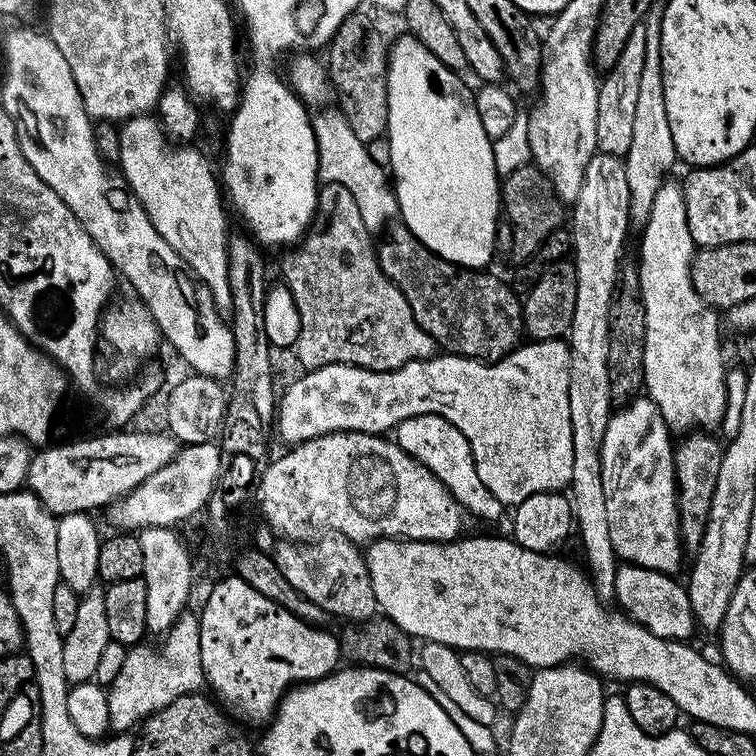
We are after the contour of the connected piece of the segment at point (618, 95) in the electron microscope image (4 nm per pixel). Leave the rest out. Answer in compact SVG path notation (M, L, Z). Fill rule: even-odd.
M643 23L630 30L618 62L603 73L598 90L598 138L597 149L606 155L623 158L630 150L630 138L634 134L634 109L638 103L638 85L642 78L642 65L646 62L646 30Z

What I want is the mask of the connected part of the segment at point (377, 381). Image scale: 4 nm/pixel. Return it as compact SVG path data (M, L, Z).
M563 339L538 340L535 342L524 342L511 352L503 360L495 362L485 362L483 360L470 360L466 356L459 354L437 354L431 356L429 360L415 360L401 368L395 368L389 372L375 372L369 368L359 368L349 364L331 364L321 368L313 368L305 371L304 376L300 376L288 389L283 389L278 400L276 418L274 421L275 431L280 431L280 436L285 440L285 445L295 446L301 444L303 440L312 440L315 436L325 436L331 432L370 432L373 434L384 434L395 429L397 424L402 423L406 418L415 416L441 416L446 418L464 435L466 442L472 451L474 466L478 470L478 478L482 478L482 483L486 485L486 490L498 498L498 502L505 506L515 506L526 502L534 494L543 492L558 492L569 487L571 474L573 473L574 447L571 438L569 395L567 393L568 371L570 370L570 354L568 345Z

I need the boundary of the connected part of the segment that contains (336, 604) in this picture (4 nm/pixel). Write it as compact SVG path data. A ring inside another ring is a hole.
M339 534L321 536L324 536L321 540L313 539L311 542L277 543L274 549L274 559L278 570L282 570L282 574L286 574L286 582L290 582L290 586L294 586L294 590L298 590L298 594L302 594L310 602L322 606L322 610L326 610L329 617L341 616L344 620L352 620L351 622L361 622L375 617L378 609L365 553L345 536Z

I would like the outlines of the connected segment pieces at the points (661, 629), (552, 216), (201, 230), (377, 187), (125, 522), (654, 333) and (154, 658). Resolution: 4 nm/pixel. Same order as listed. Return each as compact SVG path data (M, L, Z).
M621 563L615 574L615 601L625 615L646 626L652 634L667 640L687 641L696 631L696 623L687 587L678 580L673 575L660 571Z
M535 163L521 165L502 180L502 212L513 228L513 250L511 259L525 262L531 259L543 246L554 229L566 220L566 205L558 198L550 178L542 174Z
M155 115L133 116L131 120L123 121L119 133L119 171L127 187L140 199L154 230L158 230L158 234L162 234L162 238L166 238L168 245L180 255L187 271L208 287L216 307L231 309L228 277L230 229L224 217L226 204L217 173L215 176L207 158L192 148L196 146L173 146Z
M337 111L328 112L325 116L313 115L312 129L316 131L316 149L320 155L320 180L325 184L338 182L342 186L346 186L346 190L350 190L350 194L358 206L358 214L362 214L362 222L366 222L369 232L383 233L393 223L391 220L395 221L398 216L396 190L385 165L383 163L380 165L368 153L371 152L369 145L364 144L355 136L354 130L350 130L343 115Z
M216 442L190 444L181 447L176 459L170 461L162 470L150 474L133 490L121 496L107 509L108 520L117 524L120 530L141 530L148 527L172 528L182 520L188 520L205 511L208 500L215 490L219 478L220 445Z
M666 182L658 190L658 194L654 194L654 206L650 210L650 218L642 225L644 237L640 240L640 260L638 259L638 271L640 274L640 289L642 290L642 302L646 306L646 346L644 347L644 386L643 391L648 399L654 402L654 406L658 406L658 410L662 414L662 418L666 422L666 426L673 433L687 434L697 430L716 430L720 424L720 419L726 416L728 412L728 395L726 394L726 382L724 374L726 371L726 363L724 364L724 352L720 349L720 324L722 328L722 320L718 317L717 309L710 307L694 290L692 285L692 258L694 255L694 245L690 238L690 226L686 222L686 206L684 205L684 190L679 183Z
M180 615L173 626L163 637L164 645L155 652L145 646L132 646L127 649L122 670L107 689L108 694L108 722L113 733L127 733L131 724L139 725L141 721L162 710L174 702L174 698L188 696L192 692L200 692L205 687L204 671L202 670L202 646L200 645L200 617L199 615Z

